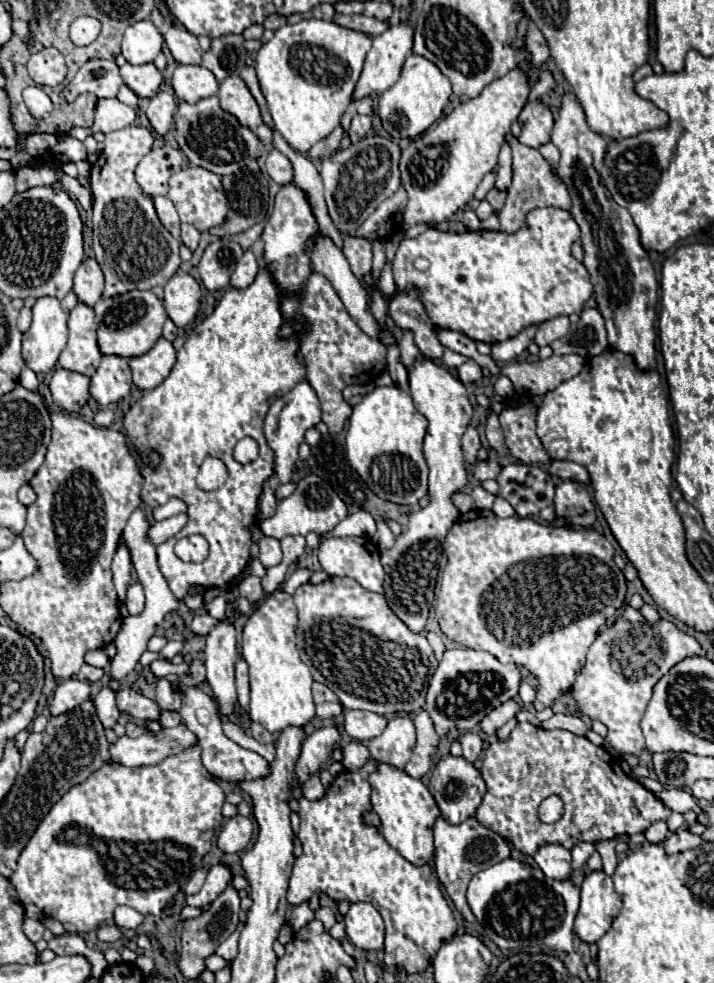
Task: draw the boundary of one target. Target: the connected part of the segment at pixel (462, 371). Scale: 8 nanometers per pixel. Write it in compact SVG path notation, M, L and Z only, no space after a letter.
M467 360L467 362L461 364L457 370L459 370L459 380L461 380L463 384L477 382L477 380L483 378L483 376L481 376L481 366L479 366L475 360Z

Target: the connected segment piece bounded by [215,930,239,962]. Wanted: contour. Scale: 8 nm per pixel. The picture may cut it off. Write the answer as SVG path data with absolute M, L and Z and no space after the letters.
M235 930L225 942L219 944L219 948L215 950L219 956L223 956L225 960L233 960L237 956L237 942L239 942L239 930Z

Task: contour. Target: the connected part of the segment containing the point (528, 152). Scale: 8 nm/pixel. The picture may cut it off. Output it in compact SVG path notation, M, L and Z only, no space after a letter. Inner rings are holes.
M517 140L511 146L513 146L513 184L507 190L503 208L499 210L503 232L517 232L523 226L527 212L535 208L543 208L543 206L555 206L563 210L571 208L571 196L567 192L567 186L561 182L557 172L551 170L549 162L539 154L539 150L525 146Z

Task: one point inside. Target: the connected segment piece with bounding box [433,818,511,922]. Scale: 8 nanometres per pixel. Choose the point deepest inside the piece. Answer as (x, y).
(460, 851)

